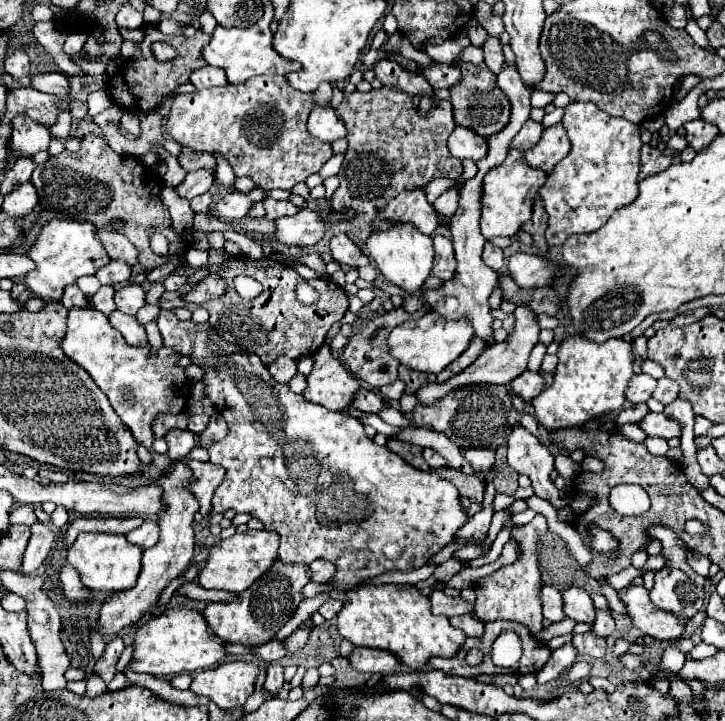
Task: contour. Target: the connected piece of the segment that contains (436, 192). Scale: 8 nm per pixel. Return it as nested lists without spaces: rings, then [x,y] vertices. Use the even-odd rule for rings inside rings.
[[[435,178],[433,182],[427,184],[427,198],[429,198],[429,202],[433,204],[443,192],[447,192],[453,186],[455,186],[455,180],[451,180],[451,178]]]

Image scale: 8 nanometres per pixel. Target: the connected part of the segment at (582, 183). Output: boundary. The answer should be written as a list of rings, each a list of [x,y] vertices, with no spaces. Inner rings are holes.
[[[569,102],[565,106],[565,114],[561,124],[567,130],[567,136],[571,140],[571,152],[549,172],[547,182],[538,190],[542,199],[545,212],[549,214],[549,226],[547,226],[547,244],[559,246],[573,234],[589,234],[605,226],[609,216],[625,206],[631,204],[639,190],[637,190],[637,174],[639,174],[639,150],[641,150],[641,136],[639,126],[605,114],[599,110],[593,102]]]

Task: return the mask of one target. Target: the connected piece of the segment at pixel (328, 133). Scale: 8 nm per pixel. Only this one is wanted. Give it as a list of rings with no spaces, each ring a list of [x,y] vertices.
[[[315,108],[309,114],[307,130],[321,142],[333,142],[347,136],[347,128],[341,118],[337,118],[333,108]]]

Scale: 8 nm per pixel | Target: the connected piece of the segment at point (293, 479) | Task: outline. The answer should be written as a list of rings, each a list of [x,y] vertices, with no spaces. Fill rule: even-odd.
[[[161,309],[157,326],[165,348],[171,348],[179,356],[189,356],[193,364],[205,370],[201,378],[205,396],[229,424],[229,434],[207,446],[211,462],[227,470],[225,480],[215,490],[213,512],[223,514],[233,508],[235,512],[247,512],[259,518],[265,530],[279,534],[279,558],[283,562],[309,564],[317,558],[329,560],[337,570],[327,586],[333,586],[331,590],[345,590],[391,570],[421,568],[429,556],[447,546],[453,534],[465,524],[467,514],[459,504],[457,488],[449,480],[433,472],[417,472],[387,446],[373,444],[355,418],[325,410],[325,406],[307,402],[301,394],[291,392],[287,384],[279,384],[269,374],[257,354],[237,350],[219,336],[209,322],[183,322],[175,318],[173,312]]]

